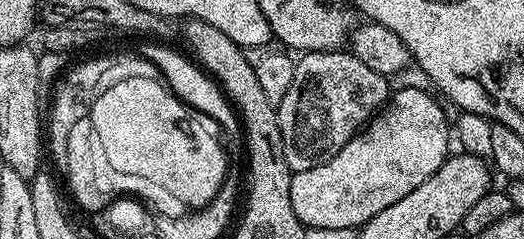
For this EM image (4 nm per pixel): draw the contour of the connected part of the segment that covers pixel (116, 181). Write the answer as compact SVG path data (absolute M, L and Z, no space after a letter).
M90 116L80 118L80 121L72 126L71 133L68 134L64 163L66 163L66 178L70 194L87 214L107 208L114 200L121 199L123 195L141 198L159 215L164 214L170 222L180 219L188 211L186 204L182 203L180 198L176 198L164 186L159 186L152 179L144 178L143 175L124 174L123 171L116 170L105 157L100 134L97 133L96 126L92 125Z

